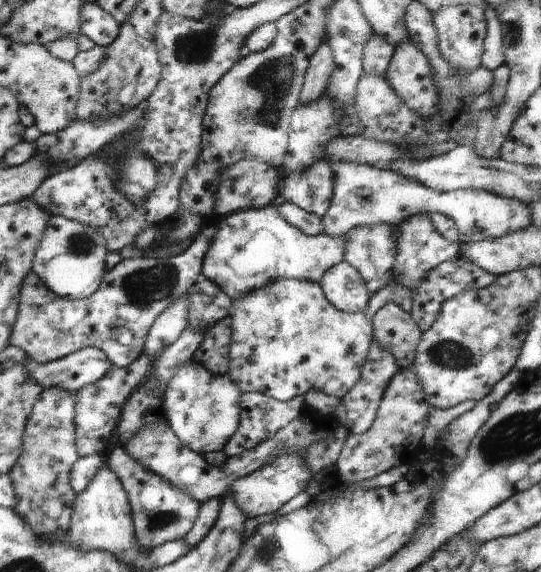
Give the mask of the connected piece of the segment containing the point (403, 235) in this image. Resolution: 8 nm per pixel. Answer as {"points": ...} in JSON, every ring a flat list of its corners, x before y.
{"points":[[421,212,411,215,397,229,397,257,394,260,393,277,397,284,408,287,410,290,415,289,415,285,423,281,423,277,428,277,427,273,431,272,431,269,435,269,447,259,460,253,462,244,439,235,429,214]]}

